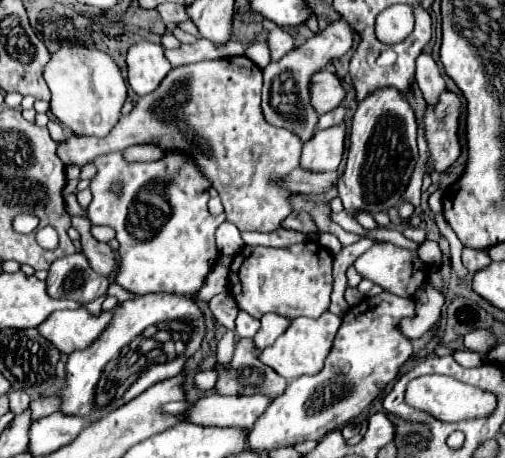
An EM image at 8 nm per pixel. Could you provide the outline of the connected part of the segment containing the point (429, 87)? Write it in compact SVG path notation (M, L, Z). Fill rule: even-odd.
M421 53L421 55L417 57L415 79L417 79L417 83L419 83L421 91L423 91L423 97L425 97L427 105L435 105L435 103L439 103L439 95L441 95L447 87L445 87L445 81L443 81L443 77L441 77L441 73L439 73L435 61L431 59L431 55ZM423 57L427 57L427 61L431 63L431 67L423 67L423 63L421 63Z

